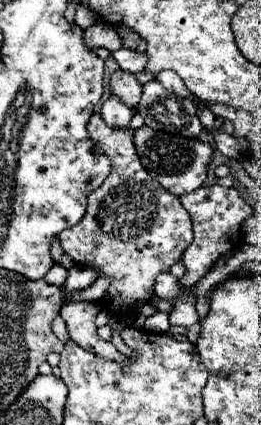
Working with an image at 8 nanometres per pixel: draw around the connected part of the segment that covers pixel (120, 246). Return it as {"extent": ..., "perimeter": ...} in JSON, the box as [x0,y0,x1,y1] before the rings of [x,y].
{"extent":[59,113,193,319],"perimeter":[[[95,113],[87,123],[89,137],[111,159],[111,175],[99,189],[89,193],[87,213],[83,219],[59,233],[63,251],[83,267],[97,269],[101,275],[113,277],[105,295],[105,305],[121,319],[129,319],[155,293],[155,277],[181,259],[183,251],[193,241],[189,213],[179,197],[163,189],[141,165],[133,143],[131,129],[109,129],[103,117]]]}

